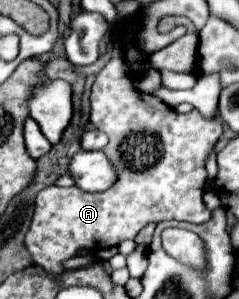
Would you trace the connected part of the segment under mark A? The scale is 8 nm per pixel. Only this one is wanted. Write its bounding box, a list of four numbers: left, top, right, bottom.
[25,42,223,274]

